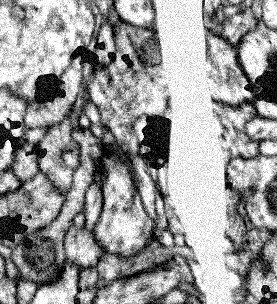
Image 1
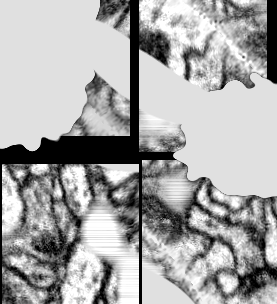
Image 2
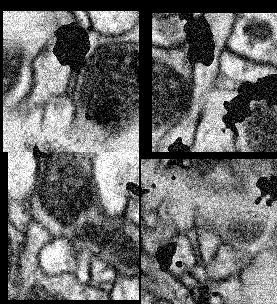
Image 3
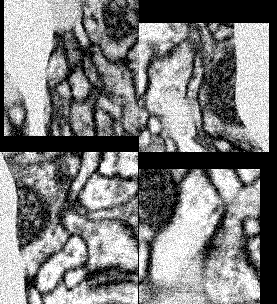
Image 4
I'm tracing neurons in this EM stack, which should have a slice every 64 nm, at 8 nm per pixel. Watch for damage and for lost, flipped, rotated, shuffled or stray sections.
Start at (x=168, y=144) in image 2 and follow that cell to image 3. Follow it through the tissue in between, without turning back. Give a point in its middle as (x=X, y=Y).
(x=53, y=68)

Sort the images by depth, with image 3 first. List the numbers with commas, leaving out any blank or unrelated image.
3, 4, 2, 1

